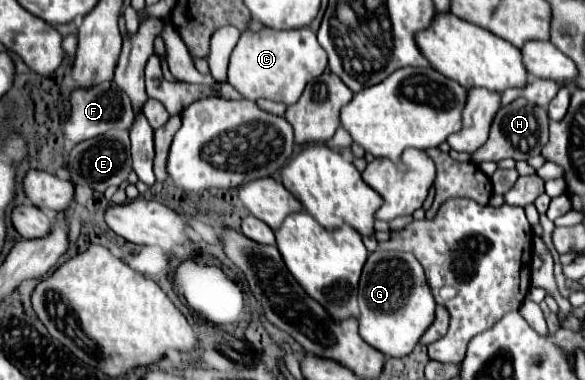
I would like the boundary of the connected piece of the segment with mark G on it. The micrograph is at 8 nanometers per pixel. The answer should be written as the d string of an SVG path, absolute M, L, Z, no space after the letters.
M369 253L359 281L359 335L389 357L405 357L413 351L435 317L435 299L425 281L421 263L411 253Z

